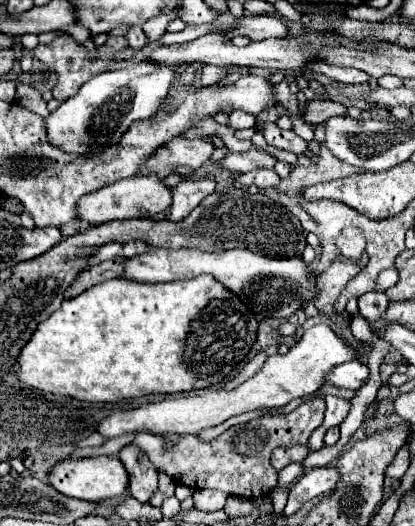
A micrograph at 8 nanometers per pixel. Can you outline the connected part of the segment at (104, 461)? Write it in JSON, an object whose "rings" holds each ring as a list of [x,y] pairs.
{"rings":[[[86,457],[86,459],[64,459],[52,467],[48,473],[50,485],[60,491],[62,495],[84,499],[84,501],[100,501],[100,499],[114,499],[126,493],[128,489],[128,473],[118,457]]]}

